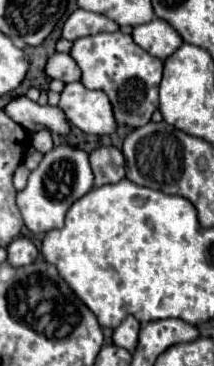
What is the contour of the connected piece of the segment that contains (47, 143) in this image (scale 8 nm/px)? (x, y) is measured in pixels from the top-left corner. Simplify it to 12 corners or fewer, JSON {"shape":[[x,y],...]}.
{"shape":[[38,131],[32,139],[40,153],[52,149],[50,131]]}

